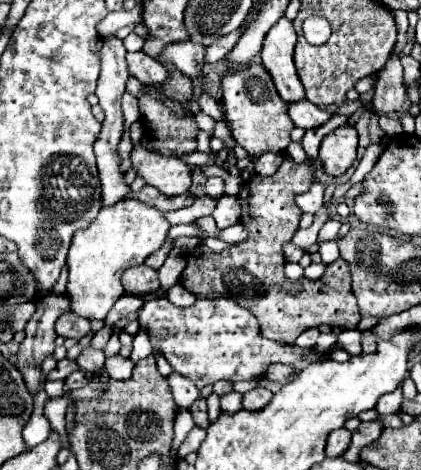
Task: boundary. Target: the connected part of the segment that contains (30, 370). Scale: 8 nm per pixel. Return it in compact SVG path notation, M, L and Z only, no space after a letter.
M50 290L44 294L42 304L38 306L34 316L26 324L26 338L20 342L20 350L16 356L16 368L20 370L32 396L36 396L36 392L44 386L42 362L56 348L54 322L66 310L68 310L66 296L64 294L56 296Z

